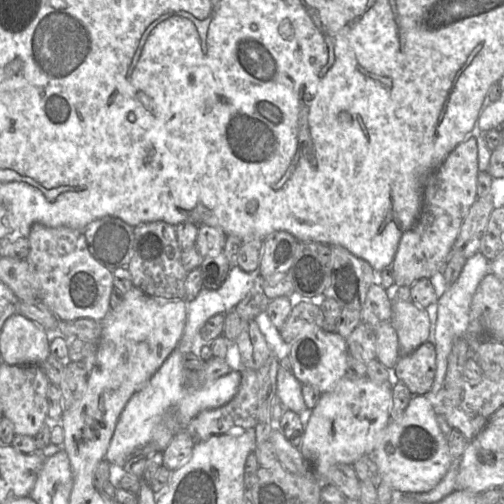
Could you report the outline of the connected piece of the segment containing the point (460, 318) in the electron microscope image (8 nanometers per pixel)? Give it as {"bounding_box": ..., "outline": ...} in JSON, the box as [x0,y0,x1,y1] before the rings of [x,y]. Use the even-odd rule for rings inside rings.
{"bounding_box":[430,252,490,394],"outline":[[[480,252],[468,258],[457,281],[448,287],[438,299],[438,313],[435,327],[436,371],[430,392],[437,394],[442,388],[448,365],[448,357],[453,344],[458,338],[466,337],[470,322],[470,306],[472,298],[482,281],[489,273],[490,261]]]}

